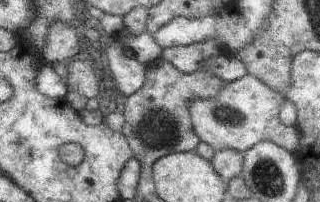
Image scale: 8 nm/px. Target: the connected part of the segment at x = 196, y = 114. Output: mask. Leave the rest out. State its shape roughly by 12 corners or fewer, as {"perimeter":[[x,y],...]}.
{"perimeter":[[247,73],[193,98],[197,138],[245,153],[268,140],[296,153],[283,95]]}

